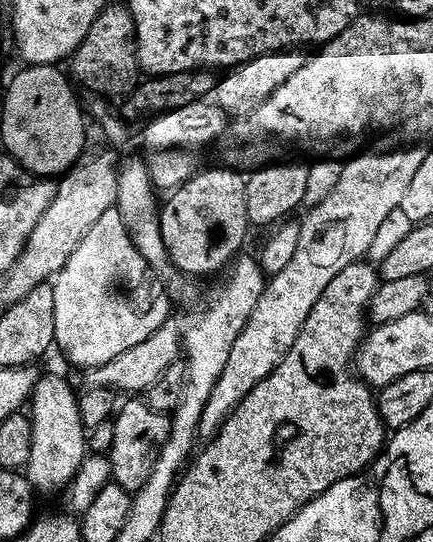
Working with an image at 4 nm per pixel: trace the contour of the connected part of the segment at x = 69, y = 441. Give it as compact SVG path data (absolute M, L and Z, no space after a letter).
M56 373L37 376L30 398L32 419L32 447L26 466L26 476L37 490L60 489L71 485L84 462L84 434L86 428L79 414L79 396L72 385Z

